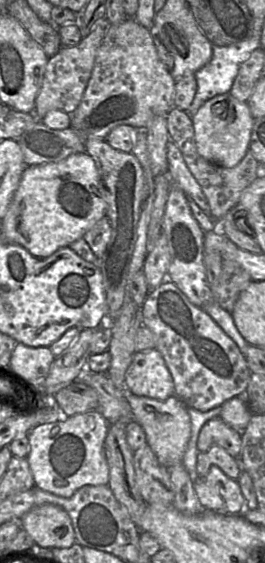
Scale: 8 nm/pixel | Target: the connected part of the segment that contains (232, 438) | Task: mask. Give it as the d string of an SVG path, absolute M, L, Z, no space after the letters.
M220 417L212 418L199 432L197 449L199 452L205 452L212 445L223 448L238 459L241 452L241 433L227 425Z

